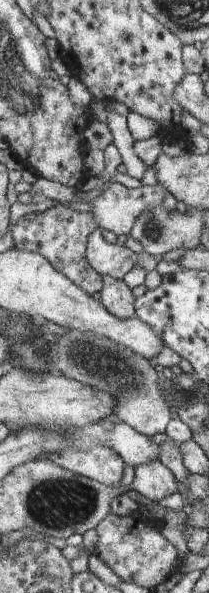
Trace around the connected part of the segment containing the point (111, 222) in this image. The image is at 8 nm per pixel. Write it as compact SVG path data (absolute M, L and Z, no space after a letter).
M119 182L108 183L100 196L91 200L99 229L128 235L134 221L147 207L162 203L166 189L161 185L127 188Z

